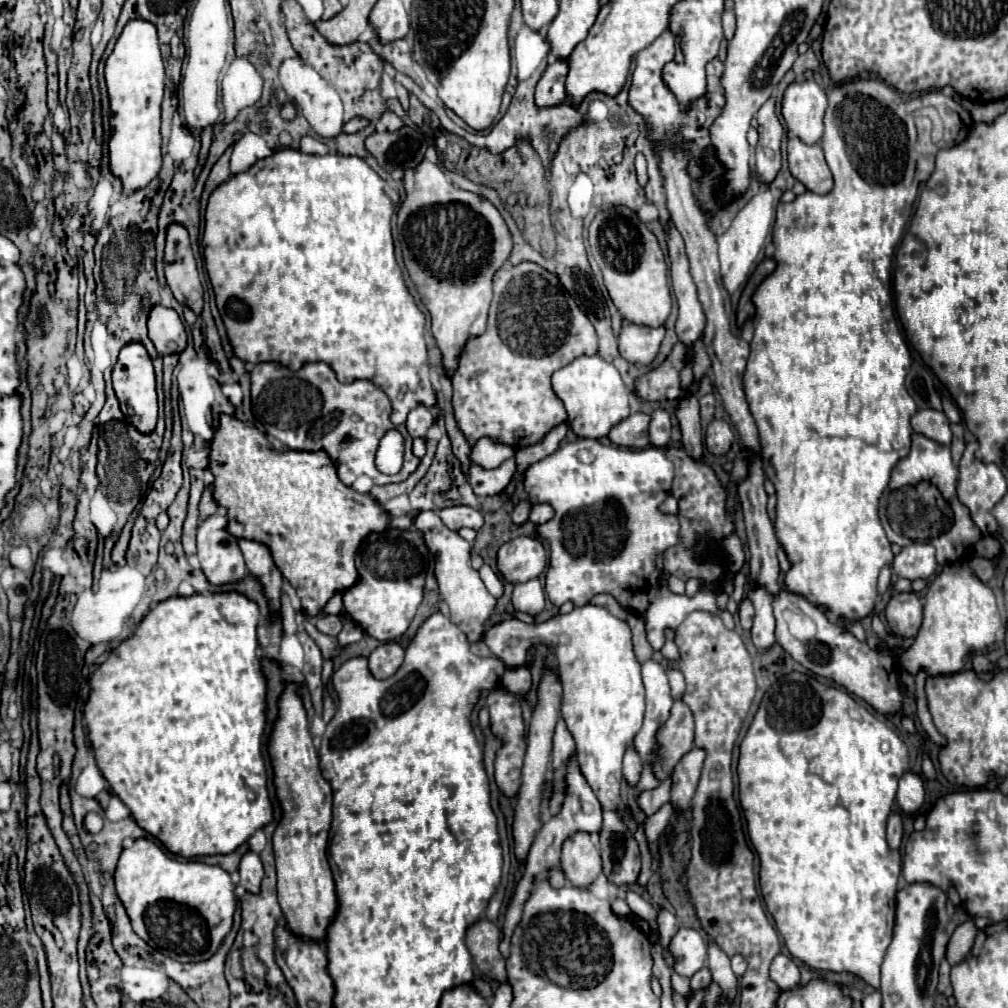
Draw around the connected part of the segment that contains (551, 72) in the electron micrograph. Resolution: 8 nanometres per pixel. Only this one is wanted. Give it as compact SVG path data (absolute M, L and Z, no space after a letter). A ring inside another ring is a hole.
M550 60L550 64L546 66L546 72L542 74L536 86L538 108L548 108L552 104L560 104L560 100L566 100L566 90L564 90L566 74L568 74L566 60Z

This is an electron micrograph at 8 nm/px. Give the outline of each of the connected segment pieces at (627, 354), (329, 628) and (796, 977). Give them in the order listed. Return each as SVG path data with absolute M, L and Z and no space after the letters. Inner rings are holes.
M624 320L622 332L618 336L620 354L624 356L624 360L632 364L648 366L654 362L662 340L664 340L664 328L638 326Z
M320 616L316 620L316 628L324 634L330 634L330 636L336 636L340 630L342 630L342 622L338 616Z
M778 954L770 964L770 978L778 984L780 990L794 990L800 982L800 972L790 956Z

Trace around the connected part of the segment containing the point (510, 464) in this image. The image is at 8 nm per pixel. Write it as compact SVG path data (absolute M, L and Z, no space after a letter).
M514 458L506 460L502 466L496 470L484 470L476 464L470 466L470 486L476 492L476 496L486 498L486 496L495 496L501 494L510 482L510 478L516 472Z

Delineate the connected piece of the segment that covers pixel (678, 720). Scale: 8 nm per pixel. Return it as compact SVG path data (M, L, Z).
M682 700L674 702L670 718L660 726L660 732L656 732L656 742L660 744L660 752L656 752L658 758L652 770L656 778L664 782L674 772L680 758L694 746L694 716Z

